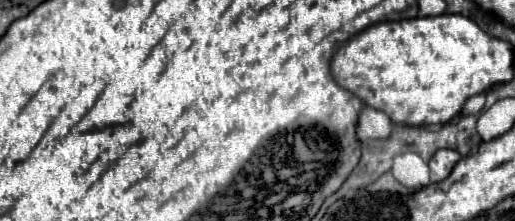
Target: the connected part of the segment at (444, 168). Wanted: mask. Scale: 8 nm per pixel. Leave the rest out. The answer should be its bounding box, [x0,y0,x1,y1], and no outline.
[429,150,461,182]

